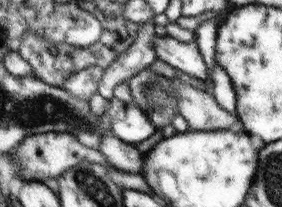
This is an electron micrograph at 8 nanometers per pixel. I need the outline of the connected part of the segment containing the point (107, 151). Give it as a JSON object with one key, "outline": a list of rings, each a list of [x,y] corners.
{"outline":[[[107,135],[101,140],[98,151],[106,157],[113,168],[127,173],[140,174],[145,163],[146,152],[139,151],[132,144],[113,135]]]}

